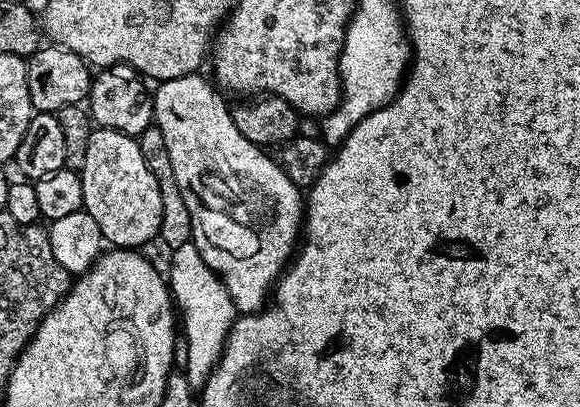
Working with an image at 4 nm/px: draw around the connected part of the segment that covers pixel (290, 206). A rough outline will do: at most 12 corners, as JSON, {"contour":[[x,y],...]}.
{"contour":[[202,75],[153,124],[239,314],[295,256],[304,197]]}

